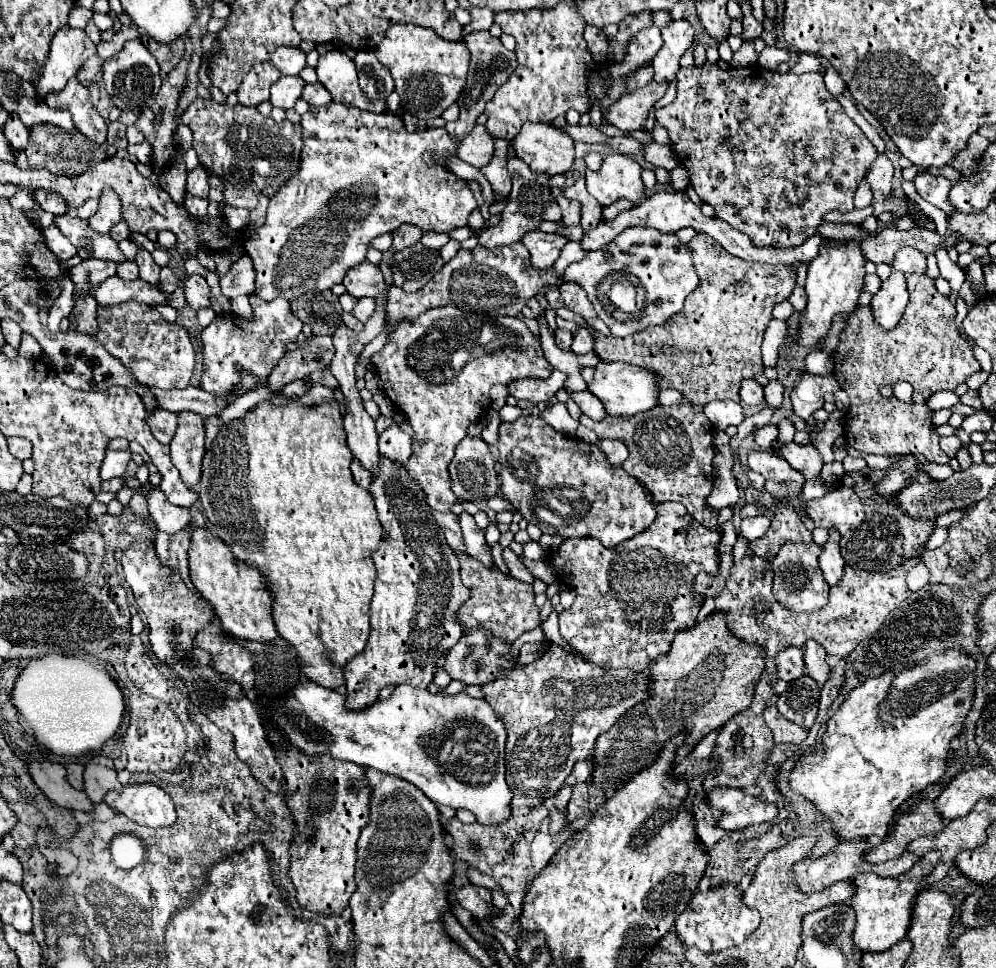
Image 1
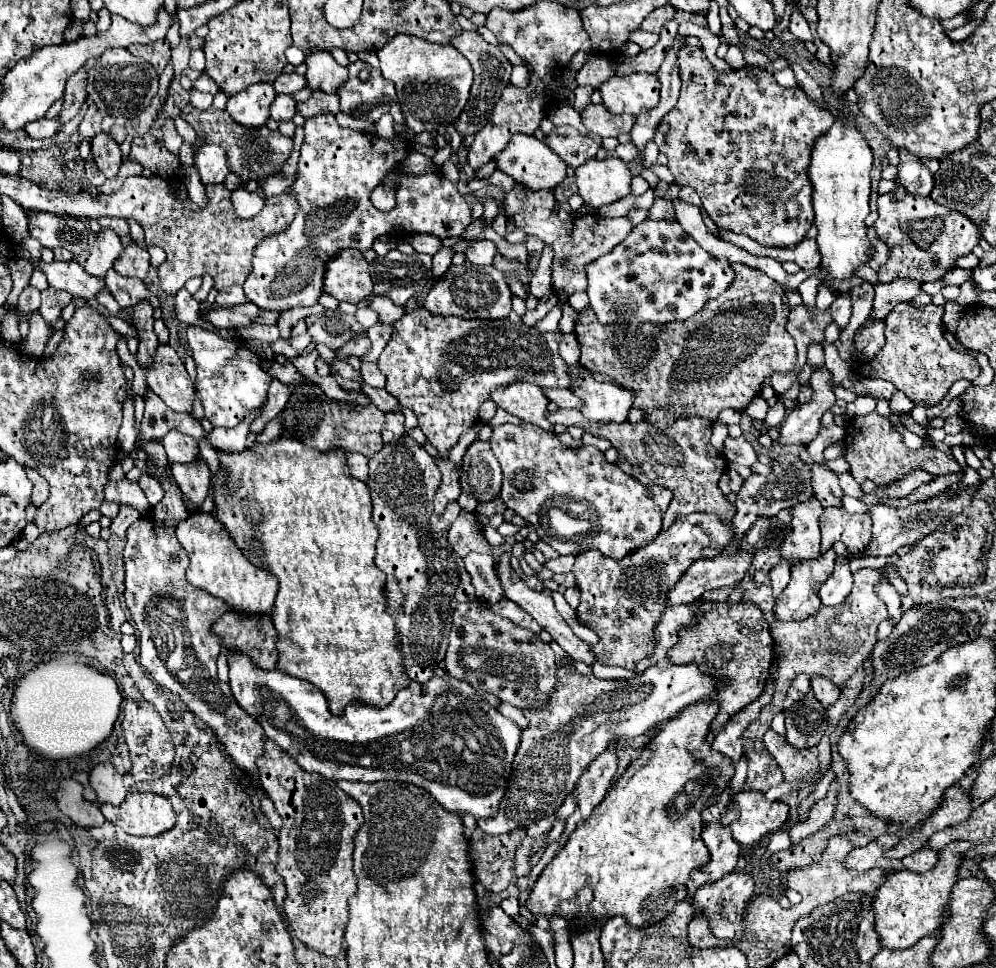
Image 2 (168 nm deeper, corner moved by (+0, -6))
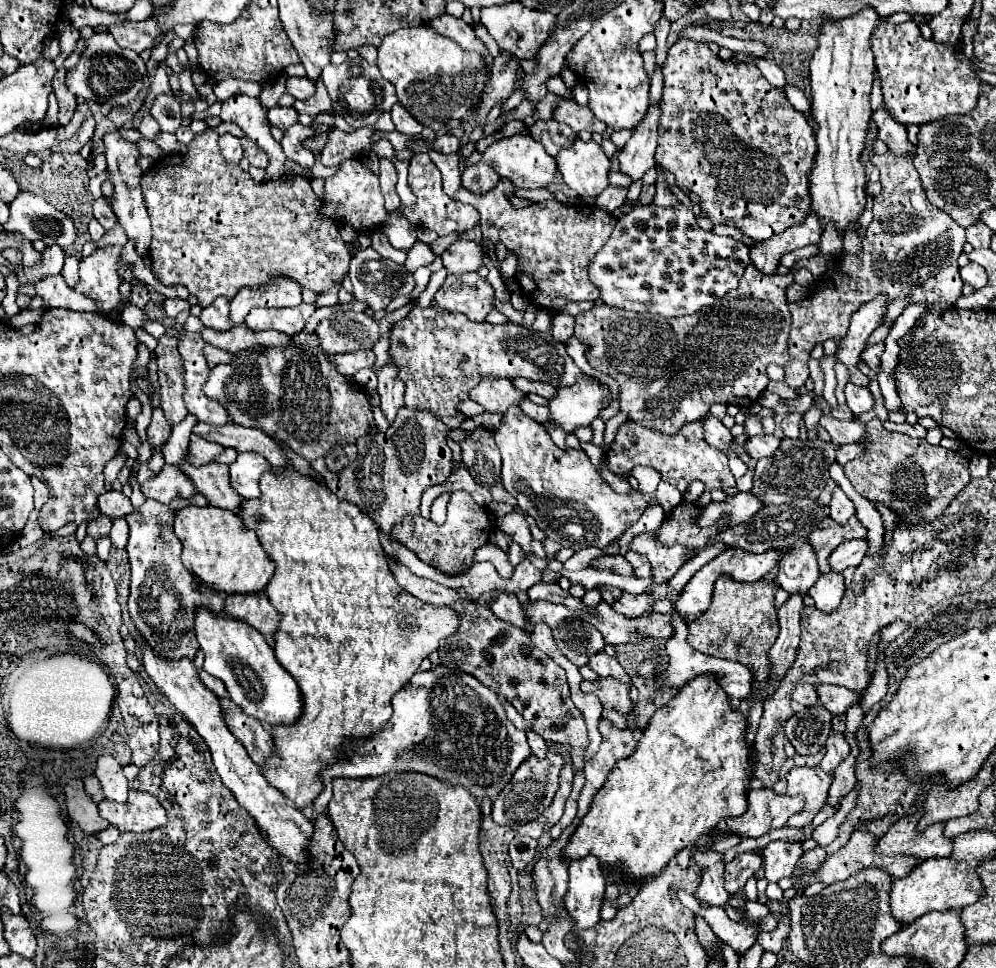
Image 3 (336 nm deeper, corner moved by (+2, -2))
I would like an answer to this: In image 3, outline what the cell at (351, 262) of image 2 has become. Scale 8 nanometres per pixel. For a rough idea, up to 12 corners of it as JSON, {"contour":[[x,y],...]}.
{"contour":[[215,130],[141,176],[155,278],[207,308],[281,272],[341,286],[305,176],[257,184]]}

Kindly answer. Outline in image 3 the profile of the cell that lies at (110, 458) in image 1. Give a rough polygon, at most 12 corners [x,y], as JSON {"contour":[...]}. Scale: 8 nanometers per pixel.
{"contour":[[119,490],[99,496],[99,510],[111,518],[131,514],[133,504]]}

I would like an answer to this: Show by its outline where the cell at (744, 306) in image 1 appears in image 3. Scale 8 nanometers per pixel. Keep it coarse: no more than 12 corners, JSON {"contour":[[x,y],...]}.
{"contour":[[749,264],[723,306],[575,316],[621,410],[677,434],[785,366],[793,272]]}

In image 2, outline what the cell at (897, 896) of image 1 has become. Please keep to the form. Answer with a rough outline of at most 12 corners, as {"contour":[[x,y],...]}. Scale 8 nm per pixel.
{"contour":[[973,844],[939,850],[925,874],[887,874],[873,910],[883,948],[903,950],[949,918]]}

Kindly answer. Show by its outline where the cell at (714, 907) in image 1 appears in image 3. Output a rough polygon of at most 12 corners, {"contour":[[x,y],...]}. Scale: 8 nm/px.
{"contour":[[739,854],[725,864],[725,888],[737,894],[757,874],[763,858]]}

